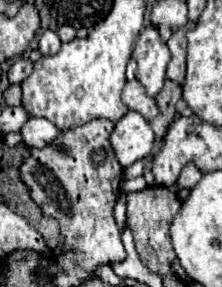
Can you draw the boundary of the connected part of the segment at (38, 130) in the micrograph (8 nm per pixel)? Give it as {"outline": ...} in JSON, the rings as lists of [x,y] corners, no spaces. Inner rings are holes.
{"outline":[[[32,117],[22,125],[20,135],[28,147],[46,147],[52,139],[56,139],[56,135],[60,135],[60,129],[48,123],[48,119]]]}

